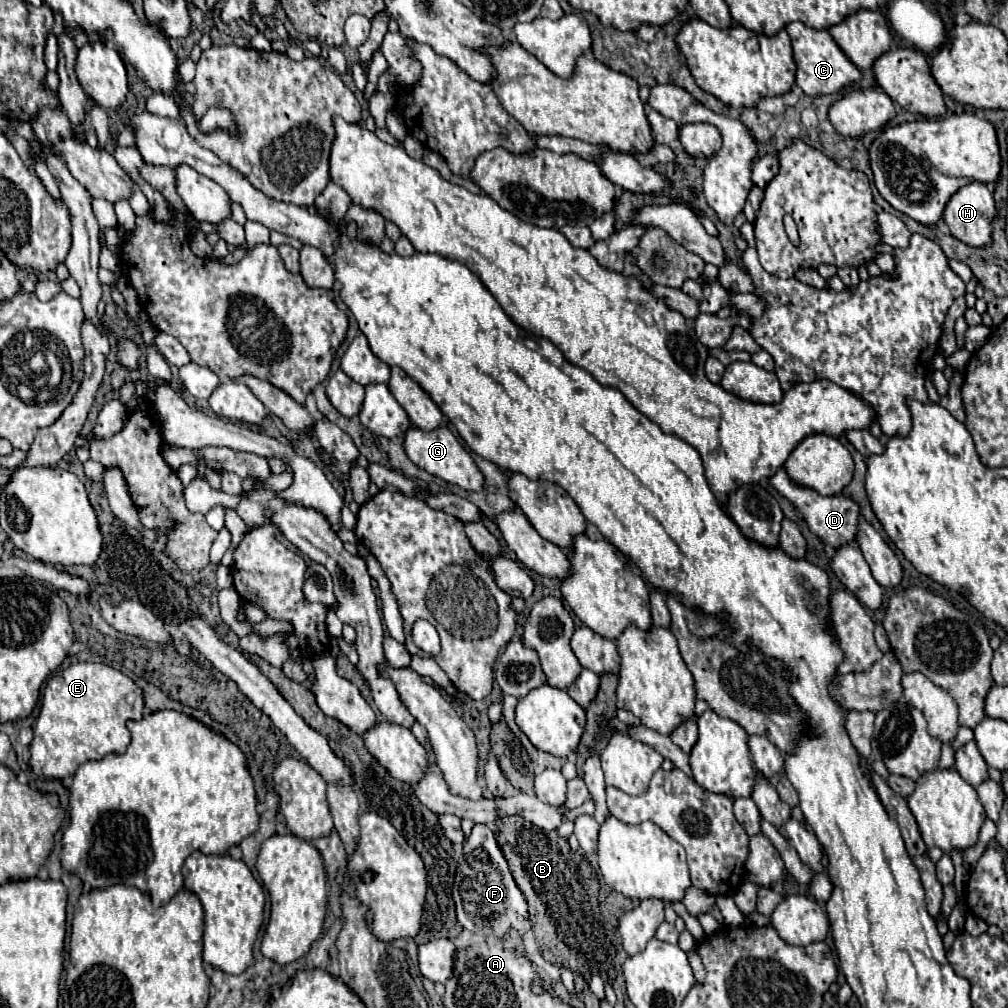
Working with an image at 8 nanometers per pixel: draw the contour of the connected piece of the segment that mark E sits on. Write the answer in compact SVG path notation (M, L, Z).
M75 663L61 673L55 673L47 679L41 713L33 727L33 741L31 741L31 771L41 779L61 779L71 777L75 769L85 761L101 761L111 753L123 753L129 745L129 731L125 729L127 721L135 721L143 717L143 695L141 689L121 671L103 665L103 663Z

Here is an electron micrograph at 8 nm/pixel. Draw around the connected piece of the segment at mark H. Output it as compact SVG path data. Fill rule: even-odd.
M971 181L953 193L943 211L951 235L971 247L985 247L991 243L993 215L995 203L989 185L979 181Z

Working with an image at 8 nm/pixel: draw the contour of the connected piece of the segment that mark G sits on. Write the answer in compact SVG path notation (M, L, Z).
M409 427L405 433L405 453L407 457L421 469L425 469L431 475L437 475L453 485L459 485L467 491L479 491L479 487L483 485L483 477L479 475L479 469L475 467L475 461L471 459L471 455L463 449L463 445L457 441L457 437L445 427L437 427L433 431L423 431L417 427Z

